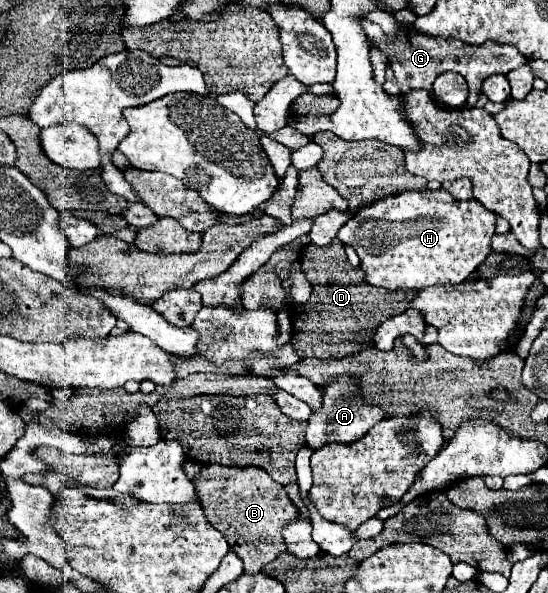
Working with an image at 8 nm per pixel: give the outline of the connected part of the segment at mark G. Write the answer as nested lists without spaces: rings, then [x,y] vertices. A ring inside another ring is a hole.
[[[363,22],[363,30],[367,37],[385,54],[391,70],[395,72],[395,78],[401,86],[405,88],[431,88],[427,80],[435,80],[435,74],[443,74],[443,72],[459,72],[469,86],[469,96],[467,102],[463,106],[471,108],[477,102],[477,96],[481,92],[481,84],[487,76],[491,74],[509,74],[511,70],[517,70],[519,66],[523,66],[527,62],[527,58],[511,44],[499,44],[493,40],[487,40],[479,46],[471,46],[465,44],[457,38],[431,38],[431,36],[423,35],[411,24],[401,24],[396,36],[392,40],[388,40],[381,26],[373,24],[373,22]]]

